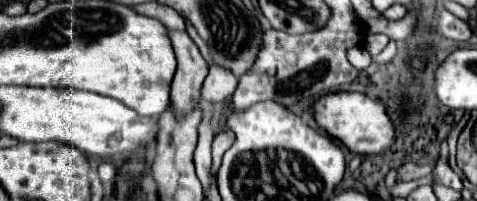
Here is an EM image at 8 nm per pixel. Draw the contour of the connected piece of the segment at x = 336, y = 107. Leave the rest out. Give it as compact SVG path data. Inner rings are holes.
M331 92L311 104L311 112L319 128L329 136L341 140L353 154L381 154L395 140L393 122L389 120L385 106L359 92Z

